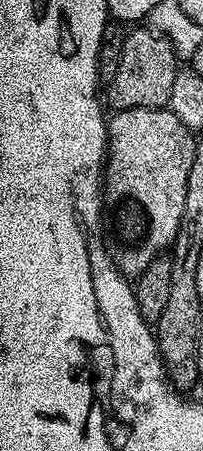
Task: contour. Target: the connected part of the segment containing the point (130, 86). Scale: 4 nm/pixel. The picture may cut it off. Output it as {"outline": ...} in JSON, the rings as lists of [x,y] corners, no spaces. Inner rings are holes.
{"outline":[[[143,27],[132,28],[135,30],[132,33],[130,30],[124,36],[121,63],[117,63],[117,71],[105,89],[106,100],[109,105],[111,100],[110,108],[115,111],[137,107],[162,109],[169,106],[169,95],[173,95],[173,79],[181,68],[173,47],[169,39],[165,39],[165,35],[150,27],[139,28]]]}

